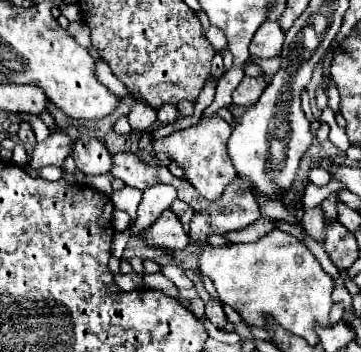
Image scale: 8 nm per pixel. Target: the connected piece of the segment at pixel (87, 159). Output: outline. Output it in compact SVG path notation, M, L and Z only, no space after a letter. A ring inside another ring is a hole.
M79 138L73 146L73 160L83 174L91 176L107 174L113 166L113 158L99 138Z

